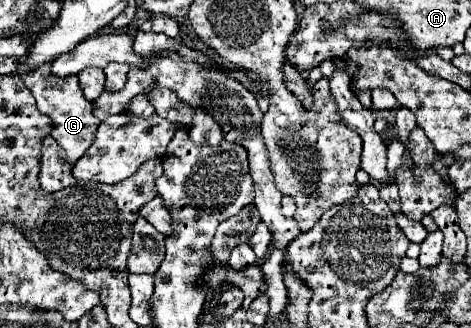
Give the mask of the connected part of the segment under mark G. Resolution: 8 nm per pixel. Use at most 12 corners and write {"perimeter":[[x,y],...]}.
{"perimeter":[[48,63],[20,77],[50,135],[74,165],[94,143],[100,119],[78,77]]}

